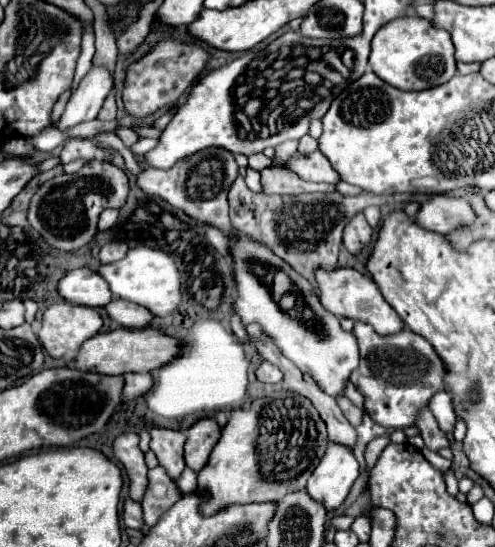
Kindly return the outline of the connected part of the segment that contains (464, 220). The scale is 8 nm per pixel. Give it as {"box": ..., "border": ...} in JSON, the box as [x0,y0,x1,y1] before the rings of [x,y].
{"box":[416,194,474,234],"border":[[[438,194],[424,202],[416,216],[416,224],[440,234],[460,230],[462,226],[470,226],[470,222],[474,222],[474,210],[470,202],[462,196],[446,194]]]}

